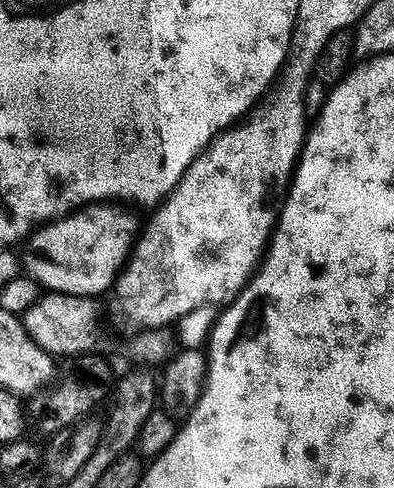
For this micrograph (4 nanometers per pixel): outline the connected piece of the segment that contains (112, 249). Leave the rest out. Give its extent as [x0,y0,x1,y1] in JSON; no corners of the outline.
[29,206,136,298]

